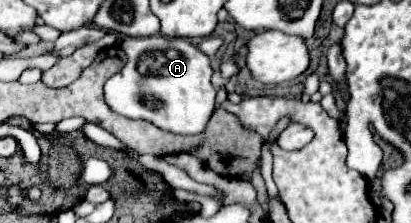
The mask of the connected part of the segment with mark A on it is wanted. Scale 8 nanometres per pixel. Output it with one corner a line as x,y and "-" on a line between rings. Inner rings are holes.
150,36
150,38
126,38
122,40
122,50
128,56
126,66
114,74
104,84
104,100
106,104
122,116
128,118
142,118
158,128
172,132
172,134
200,134
210,120
212,110
216,108
216,88
212,86
212,66
210,58
202,54
194,44
184,38
166,38
166,36
-
146,98
156,98
156,104
146,104

